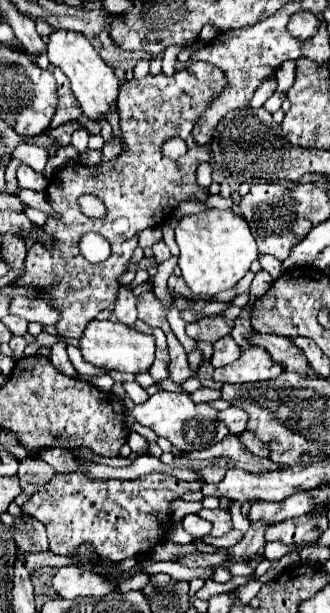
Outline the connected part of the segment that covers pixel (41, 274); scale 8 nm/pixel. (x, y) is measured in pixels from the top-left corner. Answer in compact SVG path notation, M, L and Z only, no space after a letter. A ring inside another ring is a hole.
M204 61L202 63L192 63L190 67L186 67L182 71L176 71L172 77L166 77L166 75L160 73L156 77L146 75L140 81L136 81L136 79L126 81L120 87L117 100L124 151L112 161L100 161L98 165L90 165L90 167L80 165L80 163L66 165L66 167L62 167L60 175L52 179L46 193L48 193L48 203L52 205L52 209L56 213L60 213L60 219L48 217L48 221L44 223L42 229L46 233L50 233L50 237L54 237L54 245L46 247L46 245L36 243L28 249L26 259L24 259L24 273L20 275L16 287L34 287L38 297L48 301L60 313L60 321L54 325L60 335L78 339L82 335L82 331L86 329L86 323L92 321L102 309L114 309L116 291L118 291L118 277L124 275L128 265L132 263L134 249L138 247L138 233L142 229L156 227L156 225L164 223L170 217L172 209L180 201L186 201L190 197L196 197L198 201L202 201L206 197L208 189L202 189L202 187L196 185L194 173L196 173L196 167L200 163L210 161L210 151L208 151L206 145L200 147L200 145L194 143L192 127L198 121L198 115L202 115L208 109L208 105L226 89L226 85L228 85L228 81L226 81L224 71L220 71L216 65L204 63ZM170 137L182 137L186 141L188 153L184 155L182 161L170 161L170 159L162 157L160 147ZM82 193L90 193L106 205L106 217L104 219L92 219L92 217L86 217L82 213L82 209L78 205L78 199L80 199ZM86 231L94 231L94 233L108 239L108 243L112 245L112 253L106 261L90 263L80 255L78 241L80 241L80 235L86 233Z

